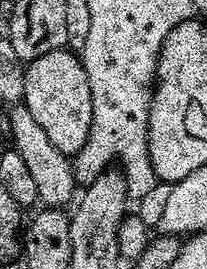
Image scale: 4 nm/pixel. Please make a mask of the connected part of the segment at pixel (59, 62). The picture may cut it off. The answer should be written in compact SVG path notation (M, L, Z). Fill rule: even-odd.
M65 48L46 52L46 56L38 56L27 63L22 105L30 108L34 120L38 120L38 125L46 131L46 137L59 152L74 156L82 144L86 144L92 119L90 80L86 80L86 68L73 51Z

